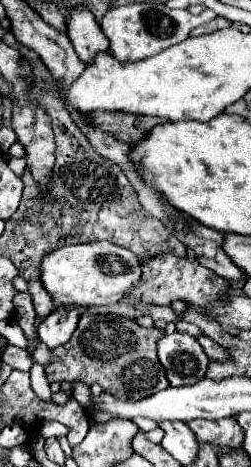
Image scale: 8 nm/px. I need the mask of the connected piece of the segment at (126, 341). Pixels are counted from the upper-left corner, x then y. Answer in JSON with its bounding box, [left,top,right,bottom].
[45,314,169,400]

